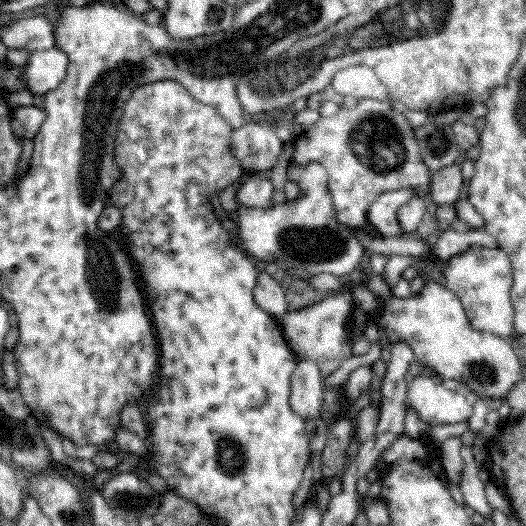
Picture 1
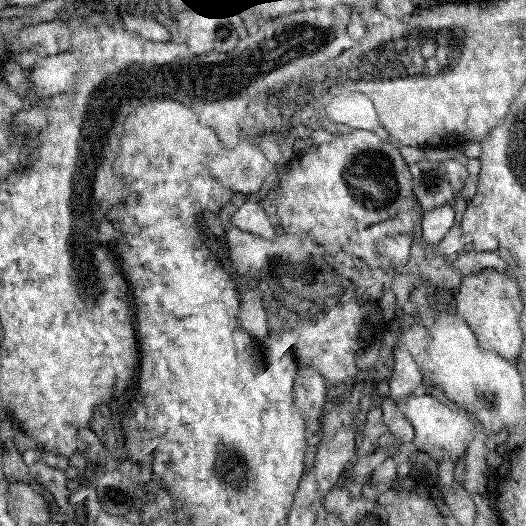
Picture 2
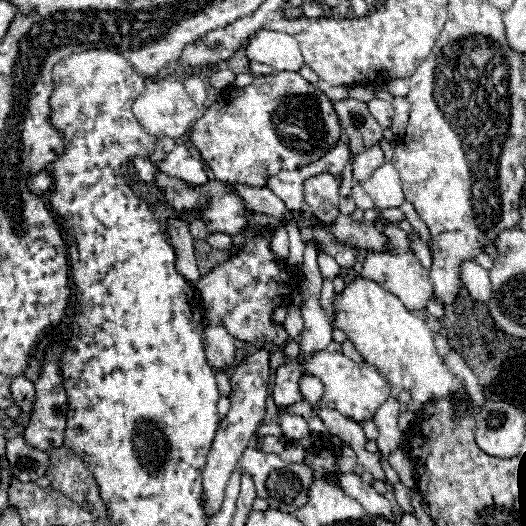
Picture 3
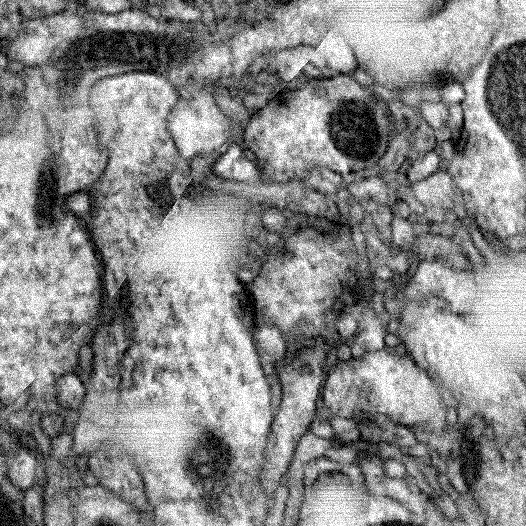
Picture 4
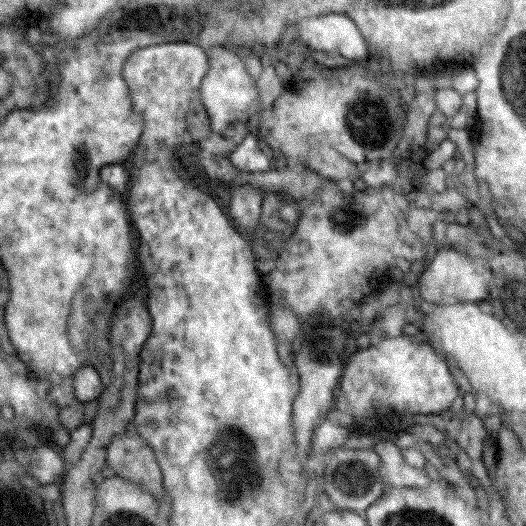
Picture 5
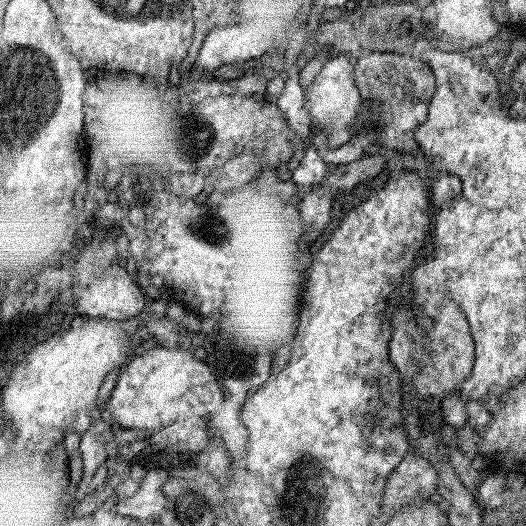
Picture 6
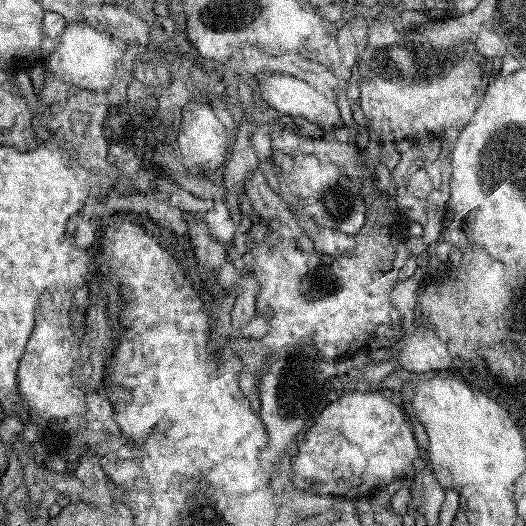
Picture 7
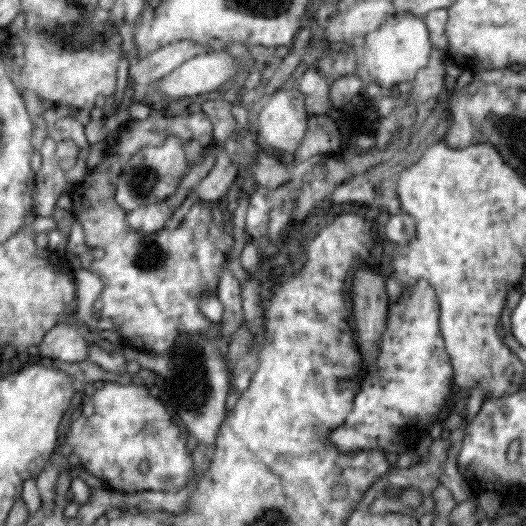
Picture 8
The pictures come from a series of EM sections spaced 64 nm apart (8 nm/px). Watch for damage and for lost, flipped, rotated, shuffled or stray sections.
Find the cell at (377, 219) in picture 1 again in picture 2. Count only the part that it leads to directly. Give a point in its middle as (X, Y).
(366, 245)

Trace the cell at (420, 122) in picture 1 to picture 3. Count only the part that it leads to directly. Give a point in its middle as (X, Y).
(336, 94)

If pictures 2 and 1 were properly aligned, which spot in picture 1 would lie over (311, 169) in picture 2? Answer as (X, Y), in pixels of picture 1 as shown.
(316, 141)

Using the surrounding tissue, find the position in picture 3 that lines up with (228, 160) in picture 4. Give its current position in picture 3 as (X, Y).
(174, 158)

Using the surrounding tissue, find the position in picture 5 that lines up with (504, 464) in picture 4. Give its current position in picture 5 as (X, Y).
(523, 451)

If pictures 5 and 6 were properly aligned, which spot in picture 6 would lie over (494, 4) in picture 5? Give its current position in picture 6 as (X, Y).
(64, 19)

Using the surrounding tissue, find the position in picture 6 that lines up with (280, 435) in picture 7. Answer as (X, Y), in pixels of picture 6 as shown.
(226, 412)

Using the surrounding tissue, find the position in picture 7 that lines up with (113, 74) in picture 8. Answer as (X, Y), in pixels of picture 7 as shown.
(374, 98)

